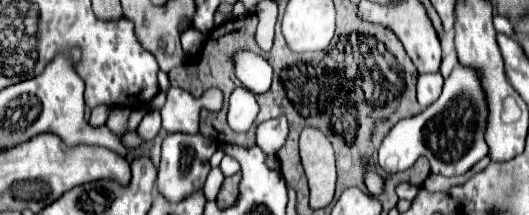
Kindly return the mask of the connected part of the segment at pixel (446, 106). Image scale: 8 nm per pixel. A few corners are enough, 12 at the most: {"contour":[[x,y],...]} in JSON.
{"contour":[[458,64],[440,98],[400,120],[378,150],[386,172],[428,156],[466,174],[488,154],[476,70]]}

